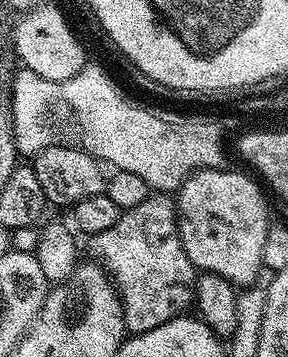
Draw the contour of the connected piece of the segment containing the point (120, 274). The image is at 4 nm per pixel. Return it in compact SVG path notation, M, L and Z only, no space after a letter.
M149 194L145 200L138 202L138 206L123 209L118 222L114 222L110 230L102 230L102 234L91 237L87 243L92 251L91 259L103 265L115 283L124 311L124 326L129 333L139 334L154 330L170 322L175 316L185 315L193 307L198 272L192 267L190 258L186 258L186 250L180 241L176 206L171 195Z

